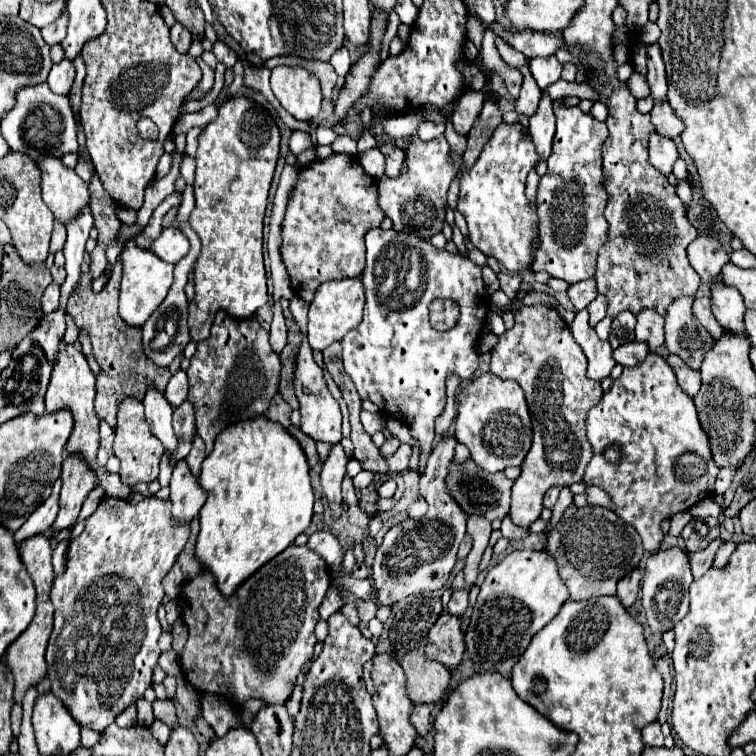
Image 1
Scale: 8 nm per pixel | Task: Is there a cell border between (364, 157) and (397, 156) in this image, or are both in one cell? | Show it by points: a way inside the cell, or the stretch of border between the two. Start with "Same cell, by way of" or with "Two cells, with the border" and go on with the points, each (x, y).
Two cells, with the border (380, 147), (381, 152), (385, 155), (386, 158), (385, 175)

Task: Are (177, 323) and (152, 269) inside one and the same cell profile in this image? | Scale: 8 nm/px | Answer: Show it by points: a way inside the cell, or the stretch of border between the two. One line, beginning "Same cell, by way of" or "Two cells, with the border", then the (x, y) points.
Two cells, with the border (142, 327), (149, 319), (149, 316), (157, 309), (157, 306), (165, 299), (173, 281), (174, 265)

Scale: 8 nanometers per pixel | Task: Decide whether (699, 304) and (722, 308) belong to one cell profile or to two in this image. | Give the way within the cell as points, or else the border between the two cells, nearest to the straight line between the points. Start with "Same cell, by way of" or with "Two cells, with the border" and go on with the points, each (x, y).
Two cells, with the border (711, 297), (711, 308), (713, 316), (716, 318), (716, 321), (719, 322), (719, 324), (723, 327), (724, 333)

